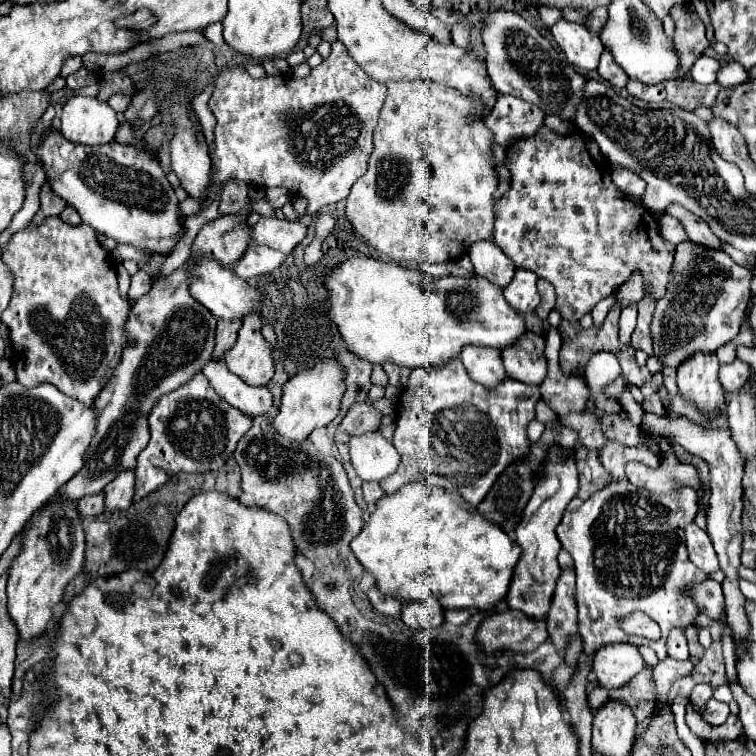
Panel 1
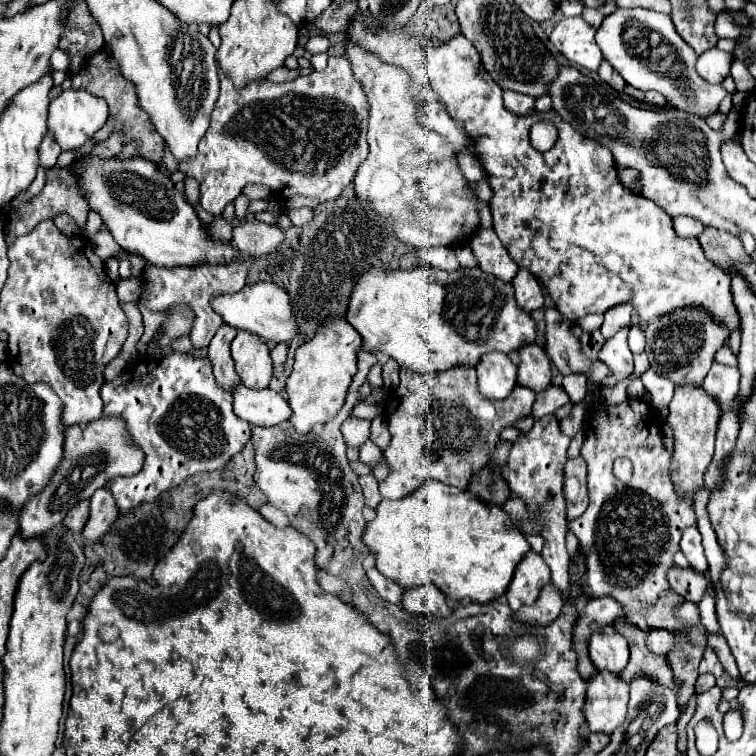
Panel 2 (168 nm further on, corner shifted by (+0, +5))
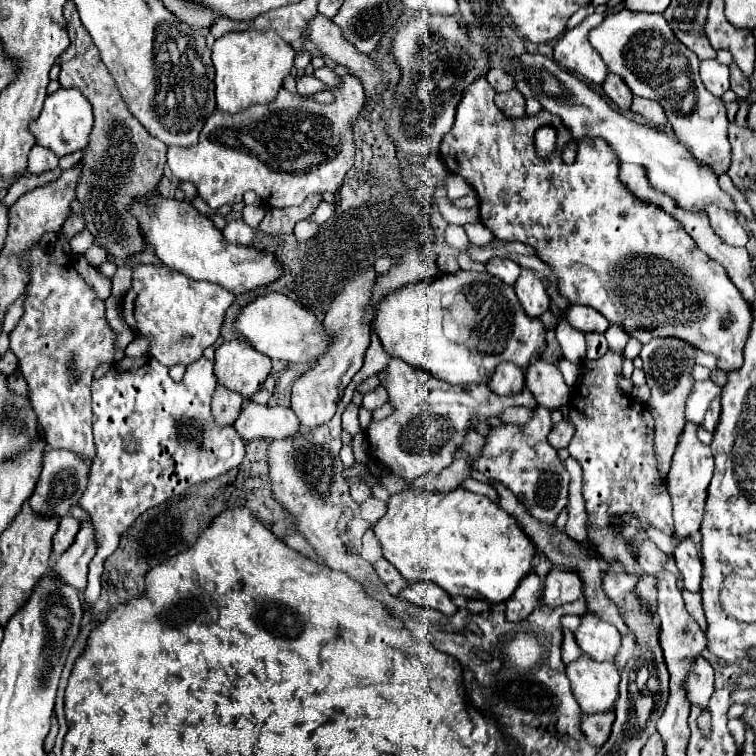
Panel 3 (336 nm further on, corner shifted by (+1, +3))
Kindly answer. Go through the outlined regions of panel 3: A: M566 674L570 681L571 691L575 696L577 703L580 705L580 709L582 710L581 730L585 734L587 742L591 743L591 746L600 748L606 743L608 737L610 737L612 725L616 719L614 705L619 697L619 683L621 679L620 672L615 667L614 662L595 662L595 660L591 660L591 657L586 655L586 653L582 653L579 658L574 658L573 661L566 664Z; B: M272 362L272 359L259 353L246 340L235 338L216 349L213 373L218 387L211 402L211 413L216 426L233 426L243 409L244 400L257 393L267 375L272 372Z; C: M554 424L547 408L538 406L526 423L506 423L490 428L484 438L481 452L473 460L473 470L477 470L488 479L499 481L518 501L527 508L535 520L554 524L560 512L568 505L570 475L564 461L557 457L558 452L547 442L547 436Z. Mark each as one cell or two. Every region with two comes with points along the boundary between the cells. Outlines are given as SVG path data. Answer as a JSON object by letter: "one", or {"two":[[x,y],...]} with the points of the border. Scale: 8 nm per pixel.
{"A":{"two":[[613,710],[597,712],[582,714]]},"B":{"two":[[218,386],[229,388],[245,398]]},"C":"one"}

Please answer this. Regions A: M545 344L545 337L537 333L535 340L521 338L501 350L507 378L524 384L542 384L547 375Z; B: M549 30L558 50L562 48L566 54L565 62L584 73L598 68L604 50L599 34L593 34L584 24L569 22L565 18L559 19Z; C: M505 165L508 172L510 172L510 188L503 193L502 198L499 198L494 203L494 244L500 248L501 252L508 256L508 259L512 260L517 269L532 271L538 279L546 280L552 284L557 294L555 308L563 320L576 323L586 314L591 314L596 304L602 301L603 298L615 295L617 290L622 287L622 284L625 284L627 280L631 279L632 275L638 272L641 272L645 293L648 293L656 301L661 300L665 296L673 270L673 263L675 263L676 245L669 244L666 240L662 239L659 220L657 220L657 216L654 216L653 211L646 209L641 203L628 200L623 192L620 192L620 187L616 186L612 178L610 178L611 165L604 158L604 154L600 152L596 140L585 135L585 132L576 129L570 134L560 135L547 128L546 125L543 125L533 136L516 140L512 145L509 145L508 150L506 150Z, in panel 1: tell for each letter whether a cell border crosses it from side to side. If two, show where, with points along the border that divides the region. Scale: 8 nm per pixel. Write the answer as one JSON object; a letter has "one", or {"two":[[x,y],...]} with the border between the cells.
{"A":"one","B":"one","C":"one"}

